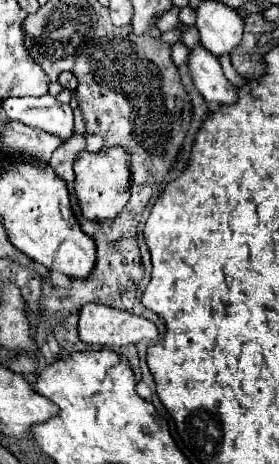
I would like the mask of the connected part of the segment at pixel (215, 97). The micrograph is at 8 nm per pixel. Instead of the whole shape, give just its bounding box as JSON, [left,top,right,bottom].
[188,46,238,106]

